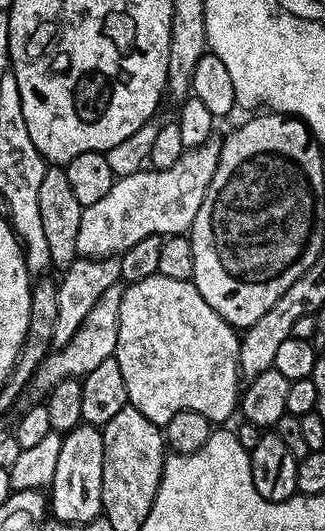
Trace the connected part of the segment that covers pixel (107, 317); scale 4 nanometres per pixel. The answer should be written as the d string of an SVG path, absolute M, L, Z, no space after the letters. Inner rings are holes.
M118 284L108 287L101 294L101 299L97 299L97 303L93 303L89 315L85 315L81 327L77 327L77 335L73 335L73 339L69 339L69 343L58 346L50 352L37 367L36 373L30 382L32 390L36 389L40 395L46 395L51 392L53 387L57 387L57 383L82 379L87 376L89 371L93 371L93 367L98 367L101 363L105 363L105 359L115 355L123 290L124 286Z

